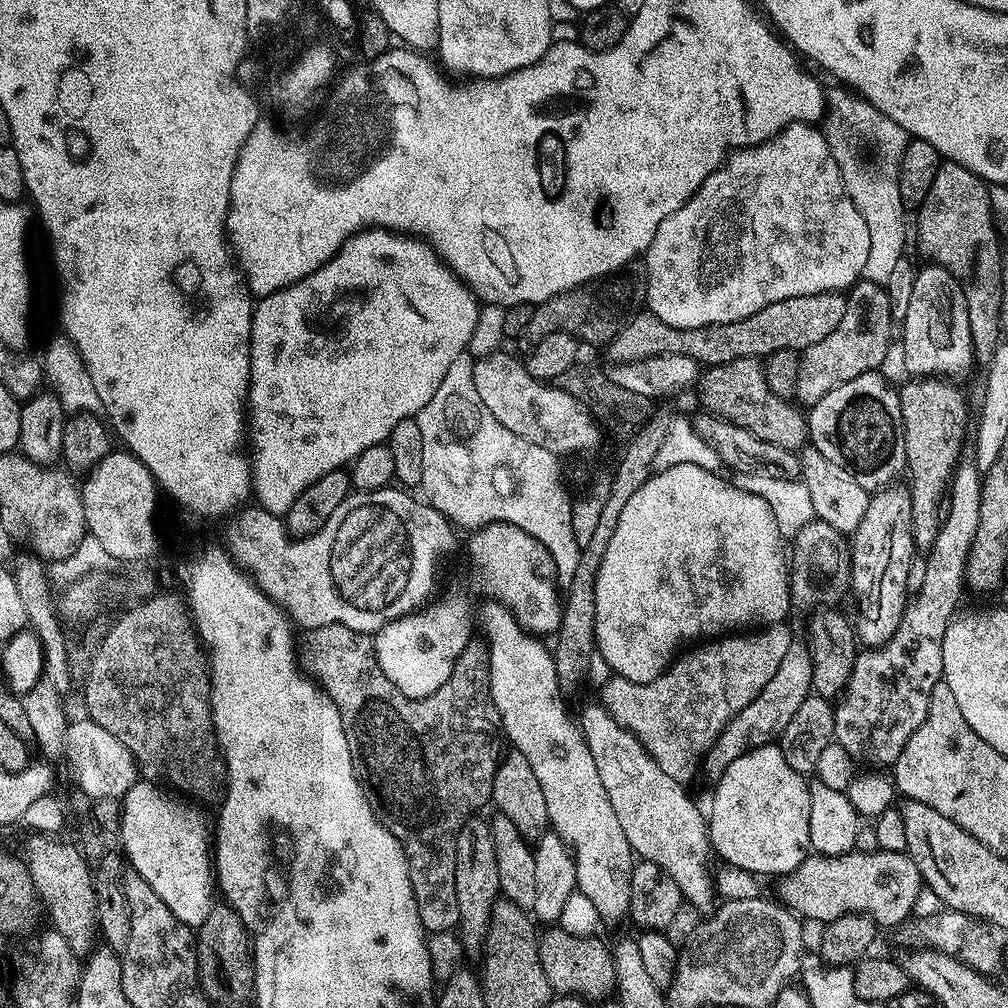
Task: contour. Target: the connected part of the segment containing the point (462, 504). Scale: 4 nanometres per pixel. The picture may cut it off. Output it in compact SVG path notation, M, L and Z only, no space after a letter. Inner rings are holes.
M471 355L454 358L450 370L446 370L446 378L442 378L442 384L435 388L430 400L414 418L418 422L418 430L424 432L422 478L418 485L419 491L424 491L423 499L434 510L451 518L456 528L467 530L478 530L487 522L507 522L532 532L555 520L571 521L574 500L571 495L568 497L569 485L566 480L556 480L556 468L562 464L561 457L549 448L514 434L514 430L508 430L502 422L498 422L498 418L494 418L474 388L474 368Z

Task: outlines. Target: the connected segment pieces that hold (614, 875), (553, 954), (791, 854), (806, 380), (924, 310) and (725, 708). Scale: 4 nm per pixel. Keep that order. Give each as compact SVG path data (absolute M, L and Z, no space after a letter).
M496 606L488 616L486 643L492 701L500 712L503 735L507 743L508 740L512 743L511 747L515 751L526 754L526 762L530 762L530 767L533 768L534 775L542 786L551 831L557 832L572 850L572 861L576 863L578 891L586 894L586 898L594 902L597 910L602 910L600 919L605 925L627 921L634 853L630 842L626 842L626 834L622 834L622 825L618 822L618 814L614 814L614 806L610 806L610 798L606 798L606 786L602 786L598 766L594 766L594 754L590 754L590 746L584 740L584 733L580 731L577 721L573 717L571 720L567 710L564 709L566 696L560 689L553 653L549 645L543 639L527 632L503 606Z
M552 926L547 929L548 932L539 937L540 957L542 958L542 970L546 970L546 978L550 982L553 993L561 996L578 996L585 1001L600 1000L603 996L611 997L616 990L616 971L614 970L614 955L611 947L600 941L596 936L575 936L574 934L566 934L566 930L562 930L558 926Z
M775 743L734 758L730 766L715 781L716 793L712 796L712 816L707 817L708 842L713 853L724 859L725 865L741 868L753 874L784 876L797 868L810 855L810 790L808 781L794 771L790 762Z
M857 280L847 293L842 322L838 322L838 326L830 330L826 338L803 349L796 371L795 399L800 399L799 403L804 406L817 404L823 396L842 382L850 382L863 372L879 369L879 364L888 356L888 347L892 344L892 331L892 303L888 297L887 287L875 284L873 280Z
M928 266L920 268L914 278L910 294L910 306L902 325L904 331L904 364L916 378L956 378L974 361L974 320L970 315L970 300L962 287L961 281L953 276L947 268Z
M779 622L749 631L752 632L749 636L728 634L723 638L709 639L696 646L701 648L673 659L663 674L650 682L630 682L630 678L609 675L609 680L600 688L599 703L612 715L614 722L634 734L638 742L642 742L642 746L656 759L658 766L662 766L662 770L670 774L670 778L685 786L691 785L691 780L695 778L699 768L701 771L720 732L732 721L734 714L738 714L742 706L750 706L750 702L758 698L762 686L766 686L770 678L774 678L786 650L790 650L794 642L794 636L786 625L787 623Z

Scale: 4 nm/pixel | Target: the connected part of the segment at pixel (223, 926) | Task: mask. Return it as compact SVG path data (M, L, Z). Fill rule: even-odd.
M228 902L213 903L210 918L198 929L196 956L200 962L200 984L213 1005L240 1004L251 997L256 982L254 945L247 925Z

